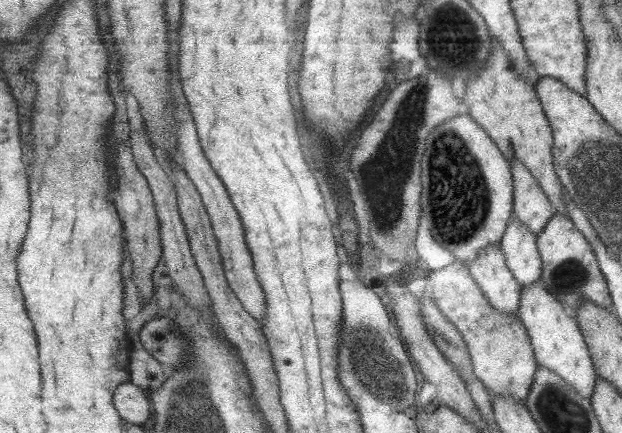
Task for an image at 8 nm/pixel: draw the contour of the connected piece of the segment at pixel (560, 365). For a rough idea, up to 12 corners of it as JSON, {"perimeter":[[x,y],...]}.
{"perimeter":[[540,280],[517,313],[536,363],[590,399],[595,365],[578,323]]}

